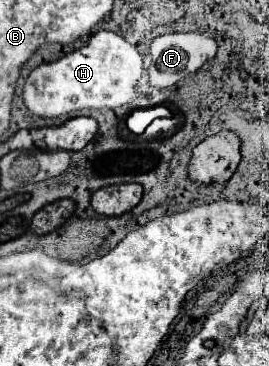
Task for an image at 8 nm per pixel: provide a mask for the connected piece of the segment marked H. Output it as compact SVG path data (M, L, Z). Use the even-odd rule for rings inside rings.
M97 31L85 47L33 69L25 81L23 99L39 117L59 117L77 109L115 109L137 97L135 85L141 73L143 57L131 43L113 31Z

